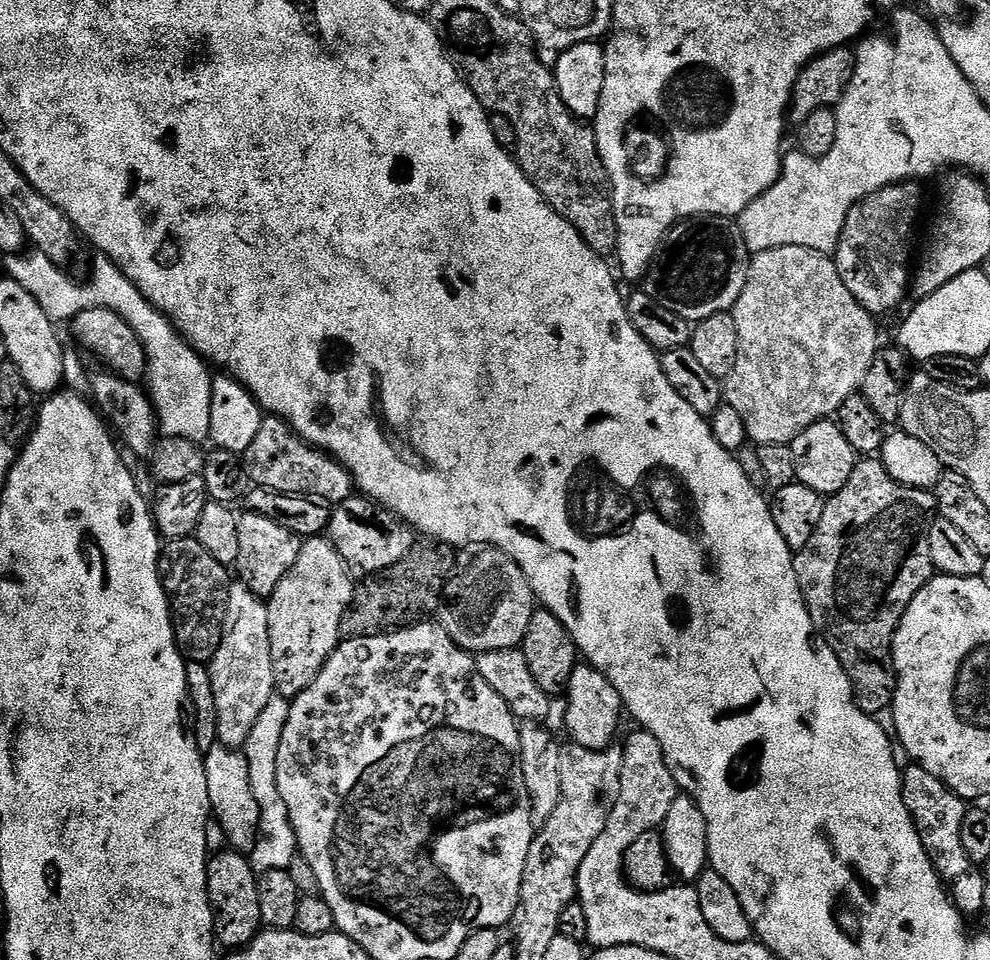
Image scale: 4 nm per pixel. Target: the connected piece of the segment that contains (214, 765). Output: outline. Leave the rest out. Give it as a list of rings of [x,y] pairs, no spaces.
[[[217,742],[204,753],[206,790],[210,790],[210,812],[225,830],[227,847],[233,852],[251,854],[260,837],[260,807],[250,786],[250,766],[243,751]]]

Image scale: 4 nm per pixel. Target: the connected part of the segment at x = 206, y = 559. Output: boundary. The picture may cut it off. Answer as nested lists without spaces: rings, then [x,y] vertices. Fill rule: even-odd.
[[[195,538],[182,540],[169,540],[163,545],[160,553],[160,579],[164,581],[164,593],[168,596],[168,606],[172,609],[172,629],[176,635],[176,644],[185,661],[193,664],[208,664],[214,654],[218,654],[218,646],[224,637],[224,619],[228,609],[230,590],[234,583],[230,575],[230,569],[222,566],[210,554],[206,554]]]

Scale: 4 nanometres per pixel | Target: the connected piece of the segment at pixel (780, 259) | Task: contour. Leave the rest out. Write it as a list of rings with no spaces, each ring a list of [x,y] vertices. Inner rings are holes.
[[[778,246],[765,252],[755,253],[752,257],[746,290],[742,290],[731,313],[738,326],[738,346],[740,349],[738,350],[738,358],[734,362],[734,370],[723,381],[722,387],[726,393],[726,404],[733,407],[734,410],[738,410],[742,422],[745,423],[747,439],[756,446],[761,444],[791,445],[792,439],[798,434],[802,434],[802,430],[806,430],[814,422],[835,417],[842,402],[846,402],[846,398],[857,395],[863,389],[866,370],[870,370],[870,362],[874,362],[876,353],[882,344],[879,334],[876,333],[877,321],[871,312],[867,312],[856,301],[854,294],[850,294],[850,290],[846,290],[846,282],[842,282],[842,278],[838,274],[835,259],[831,255],[815,252],[809,248]]]

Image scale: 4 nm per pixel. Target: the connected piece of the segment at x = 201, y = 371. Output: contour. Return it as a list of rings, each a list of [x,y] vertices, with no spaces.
[[[27,252],[9,255],[6,272],[34,296],[35,301],[42,306],[43,313],[53,322],[71,322],[85,308],[114,310],[118,318],[122,318],[136,331],[146,350],[146,391],[156,405],[159,431],[164,436],[207,441],[210,437],[210,390],[213,373],[208,372],[209,365],[204,357],[192,349],[175,324],[155,308],[152,301],[145,298],[141,288],[134,286],[134,282],[126,278],[123,268],[107,258],[100,258],[92,268],[92,277],[88,284],[79,284],[70,273],[63,272],[46,253]]]

